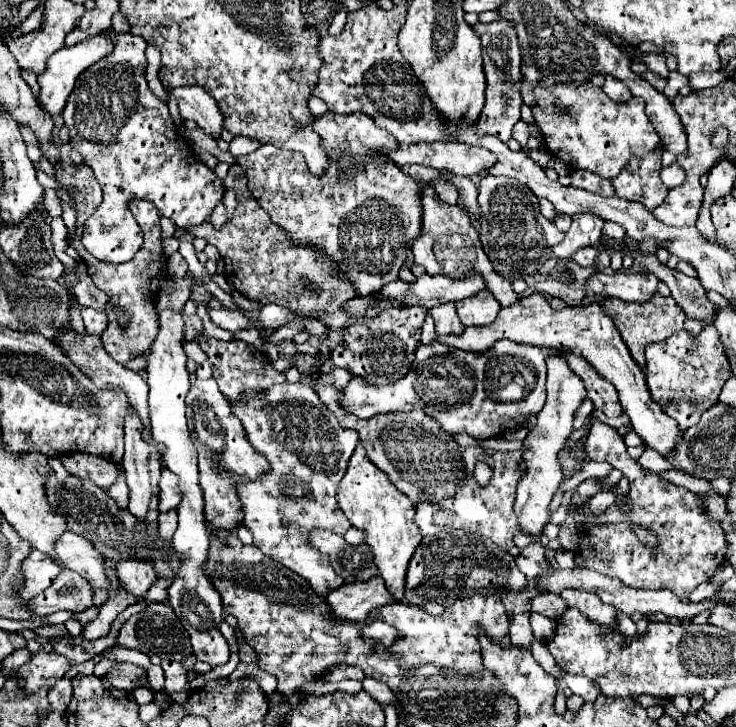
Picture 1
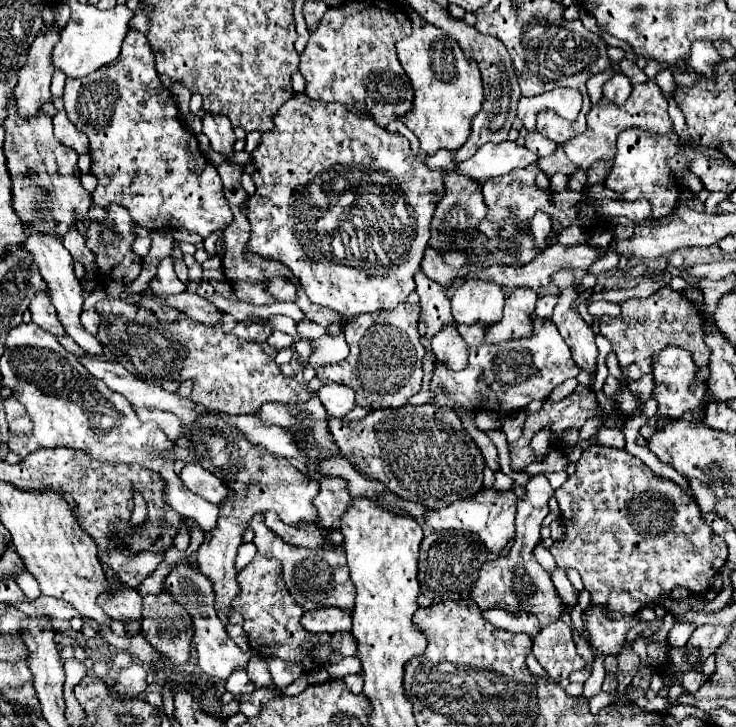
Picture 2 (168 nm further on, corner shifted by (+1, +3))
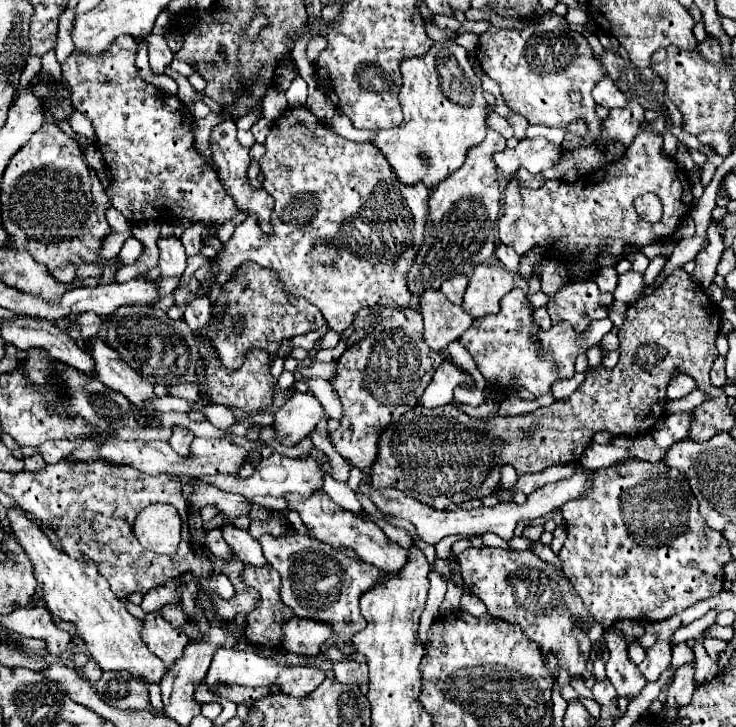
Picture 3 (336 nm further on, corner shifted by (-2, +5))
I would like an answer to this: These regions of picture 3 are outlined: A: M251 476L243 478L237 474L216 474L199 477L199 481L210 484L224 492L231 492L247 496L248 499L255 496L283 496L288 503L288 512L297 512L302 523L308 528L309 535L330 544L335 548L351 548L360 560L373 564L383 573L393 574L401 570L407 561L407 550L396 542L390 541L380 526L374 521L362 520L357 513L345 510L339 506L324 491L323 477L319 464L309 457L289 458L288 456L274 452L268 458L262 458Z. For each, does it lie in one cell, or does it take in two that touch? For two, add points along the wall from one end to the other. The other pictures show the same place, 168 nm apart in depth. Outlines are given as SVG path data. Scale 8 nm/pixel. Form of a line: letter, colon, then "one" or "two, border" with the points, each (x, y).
A: two, border (321, 487), (318, 487), (309, 496), (303, 497), (294, 492), (286, 492), (282, 495)

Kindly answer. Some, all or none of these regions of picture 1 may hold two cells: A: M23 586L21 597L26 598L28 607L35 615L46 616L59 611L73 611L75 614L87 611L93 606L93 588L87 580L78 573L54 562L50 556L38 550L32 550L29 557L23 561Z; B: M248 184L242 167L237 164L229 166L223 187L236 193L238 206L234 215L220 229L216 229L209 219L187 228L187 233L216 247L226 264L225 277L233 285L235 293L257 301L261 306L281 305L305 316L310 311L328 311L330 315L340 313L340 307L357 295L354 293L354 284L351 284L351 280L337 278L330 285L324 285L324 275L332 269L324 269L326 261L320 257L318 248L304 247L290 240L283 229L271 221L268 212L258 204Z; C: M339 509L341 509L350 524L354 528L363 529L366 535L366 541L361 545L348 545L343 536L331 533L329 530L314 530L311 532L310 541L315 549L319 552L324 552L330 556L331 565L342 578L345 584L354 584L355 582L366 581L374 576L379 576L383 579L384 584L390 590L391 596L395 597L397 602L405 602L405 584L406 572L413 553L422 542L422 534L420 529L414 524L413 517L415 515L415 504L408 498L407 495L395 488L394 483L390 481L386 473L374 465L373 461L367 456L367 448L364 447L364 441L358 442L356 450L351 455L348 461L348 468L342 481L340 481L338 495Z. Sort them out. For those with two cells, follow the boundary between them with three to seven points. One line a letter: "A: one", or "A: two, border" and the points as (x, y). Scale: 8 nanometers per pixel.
A: two, border (65, 568), (42, 592), (28, 601)
B: one
C: two, border (366, 543), (370, 549), (371, 559), (378, 575)

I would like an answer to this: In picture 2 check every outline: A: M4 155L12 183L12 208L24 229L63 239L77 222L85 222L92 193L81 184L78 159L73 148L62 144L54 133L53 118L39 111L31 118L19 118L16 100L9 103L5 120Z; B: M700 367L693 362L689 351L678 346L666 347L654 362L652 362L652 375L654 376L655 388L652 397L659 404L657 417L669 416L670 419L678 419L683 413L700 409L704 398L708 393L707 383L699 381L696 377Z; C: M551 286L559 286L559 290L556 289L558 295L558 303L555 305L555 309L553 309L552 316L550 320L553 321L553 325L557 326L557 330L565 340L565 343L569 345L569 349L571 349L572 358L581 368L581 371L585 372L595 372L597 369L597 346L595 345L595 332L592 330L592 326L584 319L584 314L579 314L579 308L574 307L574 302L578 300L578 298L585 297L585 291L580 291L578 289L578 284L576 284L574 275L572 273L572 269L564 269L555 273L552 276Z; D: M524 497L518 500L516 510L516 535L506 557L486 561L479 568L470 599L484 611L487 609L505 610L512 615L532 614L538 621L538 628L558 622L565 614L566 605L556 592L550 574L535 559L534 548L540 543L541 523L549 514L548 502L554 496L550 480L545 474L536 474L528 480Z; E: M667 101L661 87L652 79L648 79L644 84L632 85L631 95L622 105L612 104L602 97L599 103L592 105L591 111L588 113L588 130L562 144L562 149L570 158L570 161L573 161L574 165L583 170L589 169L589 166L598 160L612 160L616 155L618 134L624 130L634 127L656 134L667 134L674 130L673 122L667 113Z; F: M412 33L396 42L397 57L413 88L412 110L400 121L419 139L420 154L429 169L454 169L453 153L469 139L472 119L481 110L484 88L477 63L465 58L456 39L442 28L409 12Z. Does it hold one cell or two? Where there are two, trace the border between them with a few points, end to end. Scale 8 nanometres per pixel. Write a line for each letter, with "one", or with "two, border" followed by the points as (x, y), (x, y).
A: one
B: one
C: one
D: one
E: one
F: two, border (452, 153), (446, 149), (439, 149), (435, 153), (423, 157)

